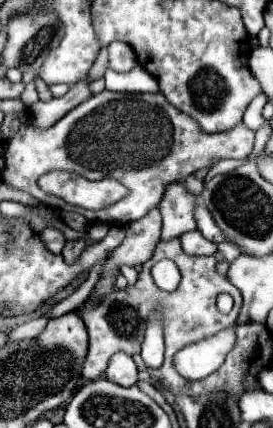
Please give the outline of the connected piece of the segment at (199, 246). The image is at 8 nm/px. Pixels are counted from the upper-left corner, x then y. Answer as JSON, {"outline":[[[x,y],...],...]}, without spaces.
{"outline":[[[200,231],[184,233],[184,235],[180,237],[180,241],[182,241],[182,249],[184,249],[188,255],[214,255],[214,253],[216,253],[216,243],[204,239]]]}

